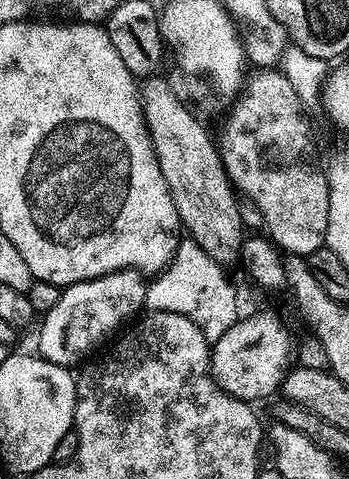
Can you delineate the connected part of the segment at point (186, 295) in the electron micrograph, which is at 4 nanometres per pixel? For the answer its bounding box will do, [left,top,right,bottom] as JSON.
[144,237,236,344]

